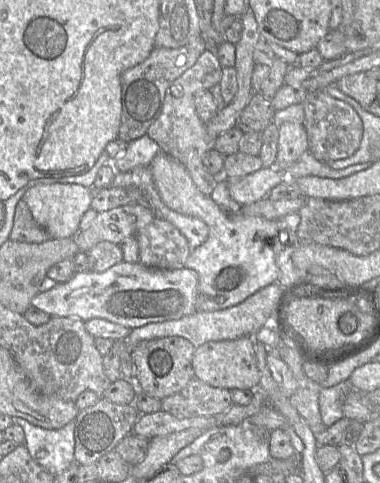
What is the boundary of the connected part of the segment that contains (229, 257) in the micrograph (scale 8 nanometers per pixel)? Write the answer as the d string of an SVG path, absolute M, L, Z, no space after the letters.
M161 151L152 159L149 168L162 201L180 214L202 220L209 228L207 240L191 251L184 267L198 274L196 312L237 305L263 287L277 282L279 269L271 242L281 230L297 231L301 221L299 213L279 219L250 217L242 213L227 216L210 196L197 188L185 166L173 157Z

